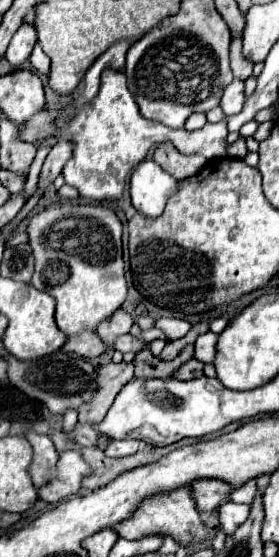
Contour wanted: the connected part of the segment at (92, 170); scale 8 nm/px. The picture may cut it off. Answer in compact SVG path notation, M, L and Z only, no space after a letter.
M103 70L97 96L89 104L81 106L63 128L55 128L55 120L61 114L67 114L67 110L69 106L55 110L55 114L47 108L37 112L35 118L19 124L19 138L23 142L41 142L41 130L47 130L47 138L53 136L57 140L71 140L73 156L67 160L63 176L65 182L75 186L85 200L119 200L133 168L147 156L153 146L161 142L169 141L183 154L203 154L209 160L227 156L227 118L217 124L205 124L195 132L171 130L155 120L147 120L139 114L137 102L127 90L125 74L117 70Z

